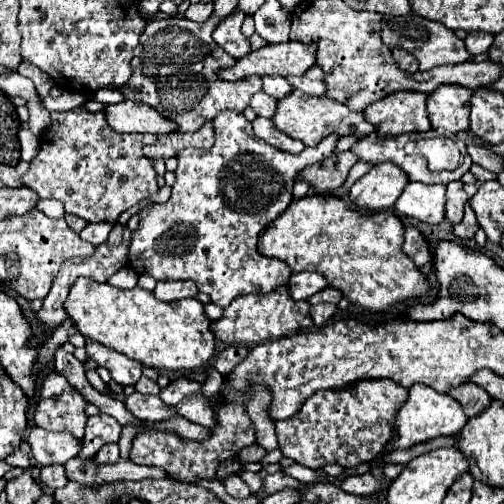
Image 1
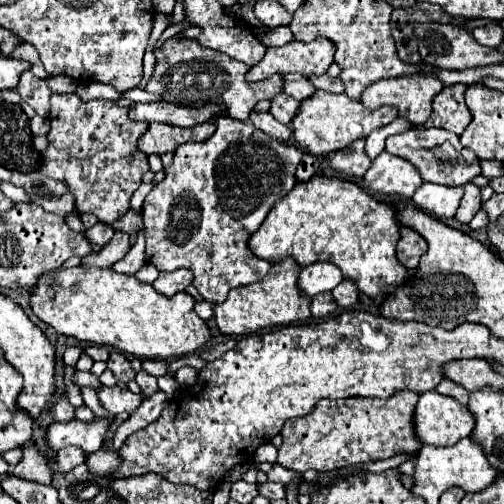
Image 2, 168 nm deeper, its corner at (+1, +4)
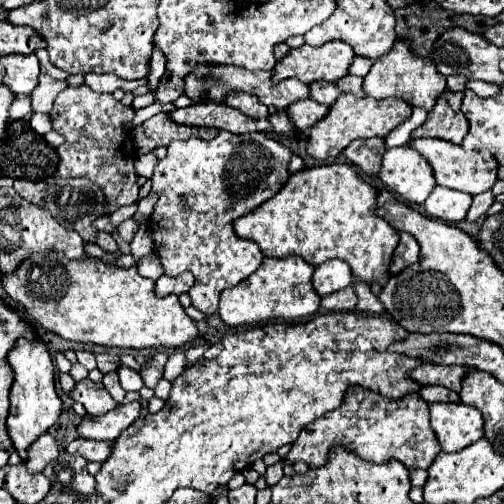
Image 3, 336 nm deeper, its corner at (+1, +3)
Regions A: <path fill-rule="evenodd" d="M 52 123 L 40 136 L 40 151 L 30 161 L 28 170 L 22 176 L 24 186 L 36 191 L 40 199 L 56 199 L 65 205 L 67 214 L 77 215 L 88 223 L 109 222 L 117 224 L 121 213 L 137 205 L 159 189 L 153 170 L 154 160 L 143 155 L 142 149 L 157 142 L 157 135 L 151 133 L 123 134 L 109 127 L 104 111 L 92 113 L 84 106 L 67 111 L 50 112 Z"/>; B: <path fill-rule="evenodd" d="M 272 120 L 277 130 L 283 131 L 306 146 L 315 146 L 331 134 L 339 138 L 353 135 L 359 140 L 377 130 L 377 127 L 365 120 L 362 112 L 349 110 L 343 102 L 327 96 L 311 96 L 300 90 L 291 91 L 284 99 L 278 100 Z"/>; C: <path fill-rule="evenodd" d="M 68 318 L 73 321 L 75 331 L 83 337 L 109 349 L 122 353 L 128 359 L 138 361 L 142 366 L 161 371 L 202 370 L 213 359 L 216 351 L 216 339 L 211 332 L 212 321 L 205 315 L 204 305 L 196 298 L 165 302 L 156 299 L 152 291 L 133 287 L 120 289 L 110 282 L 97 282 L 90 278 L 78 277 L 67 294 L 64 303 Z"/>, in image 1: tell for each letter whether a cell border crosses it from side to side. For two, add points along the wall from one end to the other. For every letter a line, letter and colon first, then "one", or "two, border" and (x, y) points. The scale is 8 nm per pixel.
A: one
B: one
C: one

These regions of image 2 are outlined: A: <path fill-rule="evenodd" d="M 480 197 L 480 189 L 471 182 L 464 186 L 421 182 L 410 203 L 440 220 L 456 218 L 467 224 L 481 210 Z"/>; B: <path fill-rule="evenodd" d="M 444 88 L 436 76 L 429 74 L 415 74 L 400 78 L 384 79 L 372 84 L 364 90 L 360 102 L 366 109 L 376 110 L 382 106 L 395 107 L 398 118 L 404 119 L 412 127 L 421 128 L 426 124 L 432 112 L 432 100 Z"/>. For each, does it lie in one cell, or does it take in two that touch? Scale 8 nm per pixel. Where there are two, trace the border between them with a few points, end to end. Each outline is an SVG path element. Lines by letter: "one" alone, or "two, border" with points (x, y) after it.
A: two, border (463, 186), (463, 194), (456, 207), (455, 217)
B: one

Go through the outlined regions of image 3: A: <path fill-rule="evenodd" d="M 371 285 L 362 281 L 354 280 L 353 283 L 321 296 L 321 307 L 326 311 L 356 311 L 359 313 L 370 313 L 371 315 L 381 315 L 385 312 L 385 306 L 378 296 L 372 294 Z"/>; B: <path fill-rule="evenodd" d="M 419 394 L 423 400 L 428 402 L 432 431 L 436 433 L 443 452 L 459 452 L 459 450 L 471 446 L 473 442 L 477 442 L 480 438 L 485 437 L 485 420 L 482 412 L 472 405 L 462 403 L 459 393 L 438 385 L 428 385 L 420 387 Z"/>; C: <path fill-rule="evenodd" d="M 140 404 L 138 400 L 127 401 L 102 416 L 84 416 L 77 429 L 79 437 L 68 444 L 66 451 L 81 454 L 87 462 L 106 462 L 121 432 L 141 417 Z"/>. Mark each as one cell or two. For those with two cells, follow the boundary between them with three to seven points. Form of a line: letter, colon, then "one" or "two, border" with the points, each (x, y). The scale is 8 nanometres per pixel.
A: two, border (353, 283), (357, 298), (356, 310)
B: two, border (460, 401), (444, 402), (428, 404)
C: two, border (79, 437), (97, 439), (114, 441)

